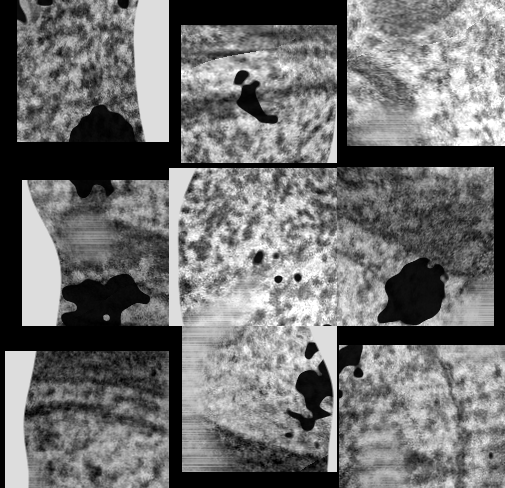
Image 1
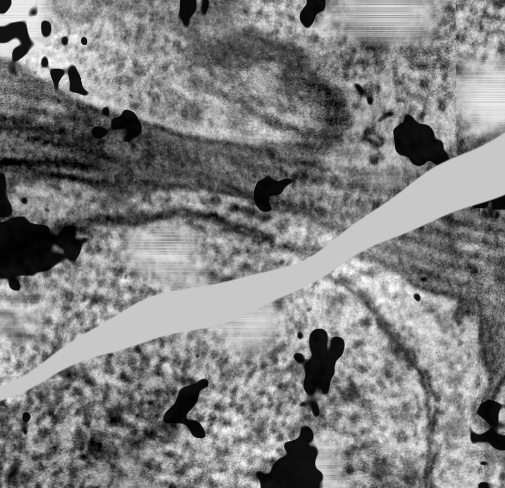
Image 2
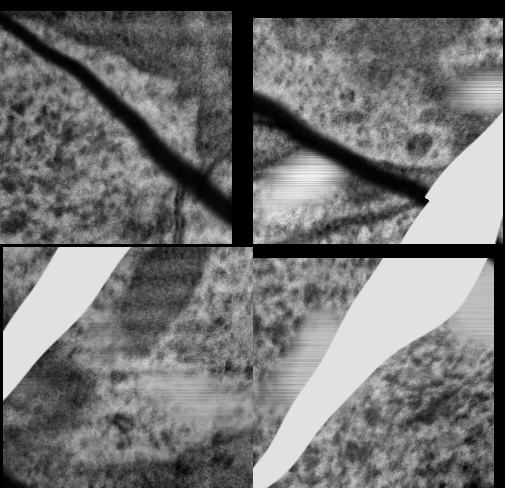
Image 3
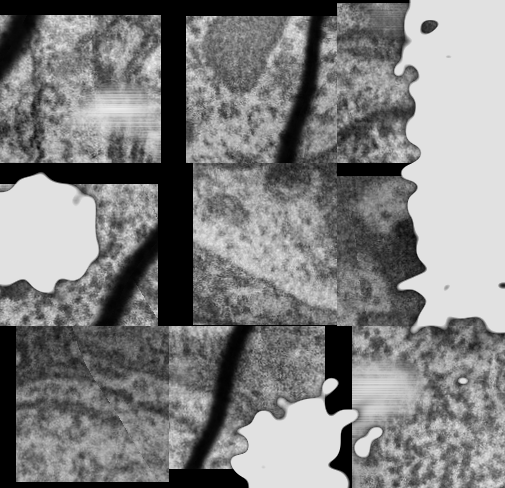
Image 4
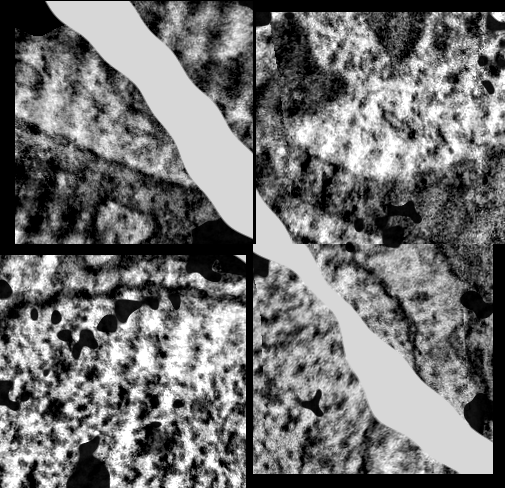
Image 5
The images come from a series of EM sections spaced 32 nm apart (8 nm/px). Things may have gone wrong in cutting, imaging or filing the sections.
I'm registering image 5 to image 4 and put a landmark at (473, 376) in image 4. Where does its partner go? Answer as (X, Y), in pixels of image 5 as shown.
(96, 402)

